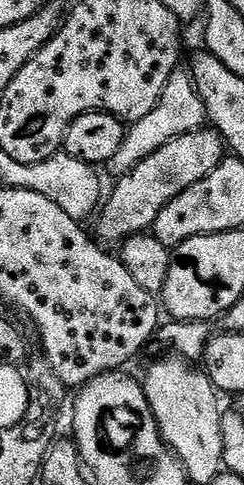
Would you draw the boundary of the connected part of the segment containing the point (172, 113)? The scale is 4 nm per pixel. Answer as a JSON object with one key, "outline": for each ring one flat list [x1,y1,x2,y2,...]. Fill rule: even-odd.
{"outline":[[185,69,174,70,172,76,168,76,168,84,164,84,164,92,156,108,152,108,152,112,148,112,148,116,144,116,140,121,129,123,124,144,116,148,116,156,112,156,112,160,104,163,104,170,111,174,111,179,123,178,125,174,132,172,132,168,139,166,145,158,152,156,152,152,164,148,164,144,188,132,203,129,207,122,206,109,200,100,197,88,194,87,193,78]]}

